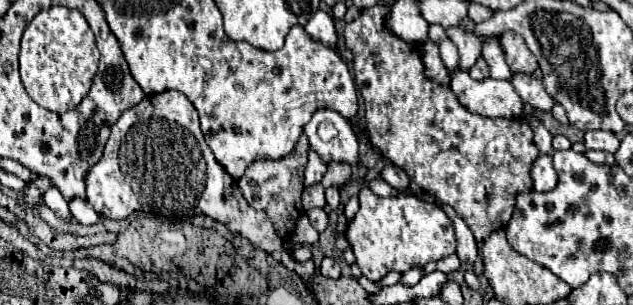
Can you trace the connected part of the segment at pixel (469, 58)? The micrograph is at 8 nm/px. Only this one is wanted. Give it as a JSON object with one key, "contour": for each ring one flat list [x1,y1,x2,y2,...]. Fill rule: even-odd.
{"contour":[[449,27,447,35,455,39,455,45,459,49,459,67,473,67,481,55,481,39,475,33,463,31,461,27]]}

